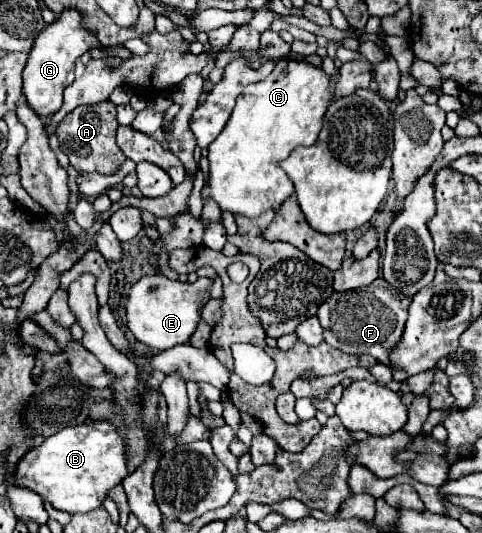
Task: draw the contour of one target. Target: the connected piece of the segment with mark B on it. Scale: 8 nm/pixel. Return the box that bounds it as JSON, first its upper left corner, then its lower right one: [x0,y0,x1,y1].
[16,420,128,514]

